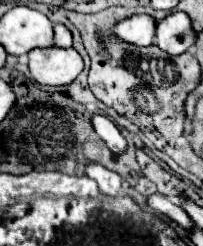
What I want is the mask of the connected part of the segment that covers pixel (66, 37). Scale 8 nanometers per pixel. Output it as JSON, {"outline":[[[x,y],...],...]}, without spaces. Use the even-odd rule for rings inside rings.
{"outline":[[[54,25],[54,45],[56,47],[72,47],[72,33],[64,25]]]}

